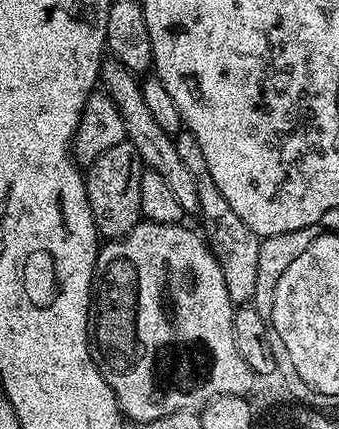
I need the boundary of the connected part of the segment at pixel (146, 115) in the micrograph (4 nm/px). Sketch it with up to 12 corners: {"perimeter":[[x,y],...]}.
{"perimeter":[[101,61],[100,83],[119,106],[142,165],[167,181],[187,214],[199,190],[174,137],[151,118],[138,77]]}

